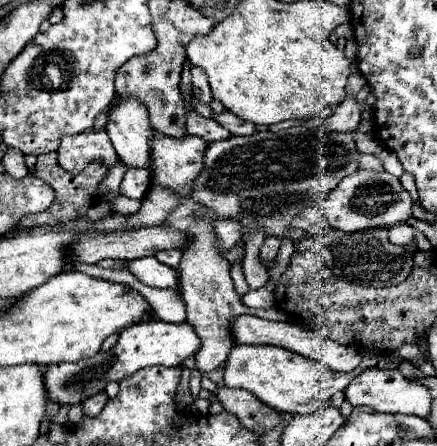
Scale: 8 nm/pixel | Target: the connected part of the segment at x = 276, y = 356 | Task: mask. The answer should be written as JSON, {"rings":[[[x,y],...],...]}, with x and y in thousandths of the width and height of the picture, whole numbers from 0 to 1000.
{"rings":[[[535,776],[513,816],[513,861],[522,870],[558,870],[577,879],[586,892],[636,924],[705,928],[732,919],[764,879],[789,870],[824,839],[824,830],[860,821],[860,812],[860,789],[847,789],[828,803],[819,830],[799,836],[755,834],[755,825],[741,825],[737,816],[641,776]]]}

